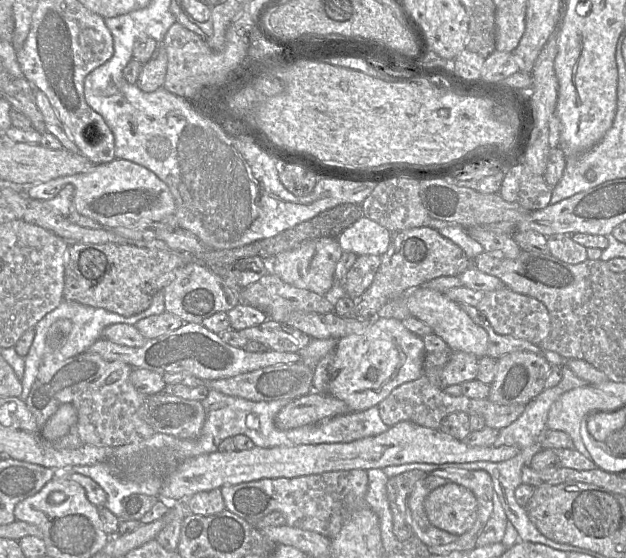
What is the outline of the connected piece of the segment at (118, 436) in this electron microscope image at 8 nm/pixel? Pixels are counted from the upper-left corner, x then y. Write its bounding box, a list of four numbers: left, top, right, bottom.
[25,318,156,449]

